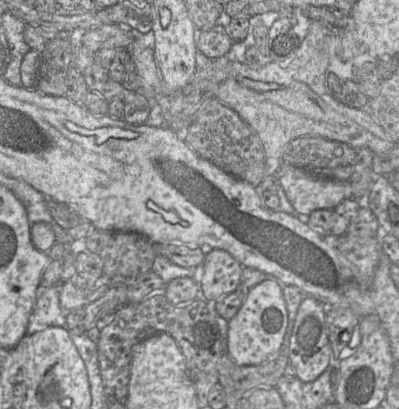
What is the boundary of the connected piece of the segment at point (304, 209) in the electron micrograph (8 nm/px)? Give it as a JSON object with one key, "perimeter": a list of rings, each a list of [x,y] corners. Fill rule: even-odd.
{"perimeter":[[[282,164],[274,175],[279,178],[288,201],[302,216],[308,216],[315,210],[334,210],[344,199],[351,198],[347,182],[317,177],[291,165]]]}

